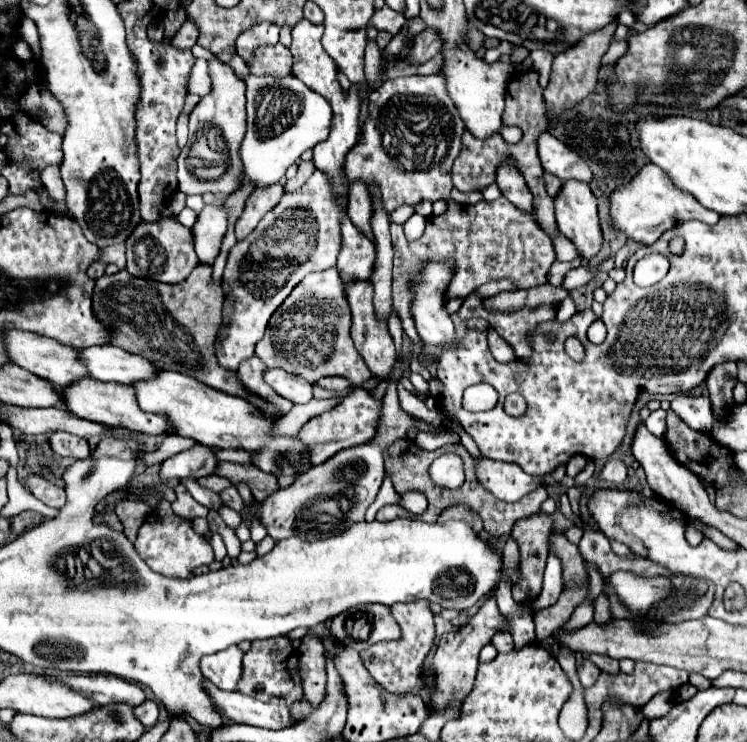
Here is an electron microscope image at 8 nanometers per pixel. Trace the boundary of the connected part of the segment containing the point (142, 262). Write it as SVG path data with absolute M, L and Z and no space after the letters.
M161 217L155 223L139 223L127 237L127 271L133 277L155 279L161 283L181 283L197 265L199 259L193 251L191 229L181 225L175 217Z

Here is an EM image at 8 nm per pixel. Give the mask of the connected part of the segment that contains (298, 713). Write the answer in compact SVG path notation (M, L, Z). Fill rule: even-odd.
M305 697L301 699L301 701L295 701L291 707L291 715L293 715L293 719L297 719L297 721L303 721L305 717L309 717L309 713L313 711L313 705L309 703L309 701L305 701Z

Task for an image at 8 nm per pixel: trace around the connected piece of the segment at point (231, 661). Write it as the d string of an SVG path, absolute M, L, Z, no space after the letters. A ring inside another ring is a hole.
M235 645L201 659L201 673L223 691L237 691L243 673L243 651Z

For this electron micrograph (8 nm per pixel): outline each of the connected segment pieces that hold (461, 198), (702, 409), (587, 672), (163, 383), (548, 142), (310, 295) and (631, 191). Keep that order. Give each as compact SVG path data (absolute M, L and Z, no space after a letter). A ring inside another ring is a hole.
M451 191L451 197L457 201L457 203L464 205L473 205L481 201L481 193L459 193L459 191Z
M677 395L671 401L671 409L693 429L697 431L711 431L713 425L713 411L709 405L709 397L699 395L699 397L691 397L691 395Z
M583 661L581 665L577 665L577 671L583 687L593 687L593 683L597 683L597 677L601 675L601 669L591 661Z
M157 369L149 379L137 381L133 387L135 387L137 405L143 411L165 417L173 427L171 433L175 435L191 437L207 447L219 447L219 449L239 447L239 449L255 451L257 455L253 463L271 475L297 473L297 471L303 471L307 465L305 445L301 445L297 437L293 439L273 437L271 421L261 417L261 413L255 413L253 405L249 405L249 401L243 397L221 393L217 389L201 385L189 375L183 375L177 371L165 371L165 369Z
M543 131L537 137L537 151L541 159L541 167L557 175L559 179L579 179L589 183L591 181L591 169L585 165L585 161L573 153L569 147L565 147L559 139L555 139L551 133Z
M337 267L309 273L293 289L269 319L265 337L257 343L255 355L267 367L281 367L289 373L297 373L309 383L317 383L321 377L345 377L351 385L361 385L373 375L353 345L351 309ZM297 327L313 327L313 331L301 331Z
M653 163L645 165L645 169L641 169L641 173L637 173L637 177L633 177L633 181L629 181L629 185L617 187L611 193L609 217L613 221L613 229L625 233L629 239L633 239L641 245L653 245L663 235L663 231L667 231L675 225L681 225L689 219L699 219L707 225L715 225L719 221L719 215L715 211L705 209L689 193L677 189L673 185L673 181L669 177L665 177L665 173Z

